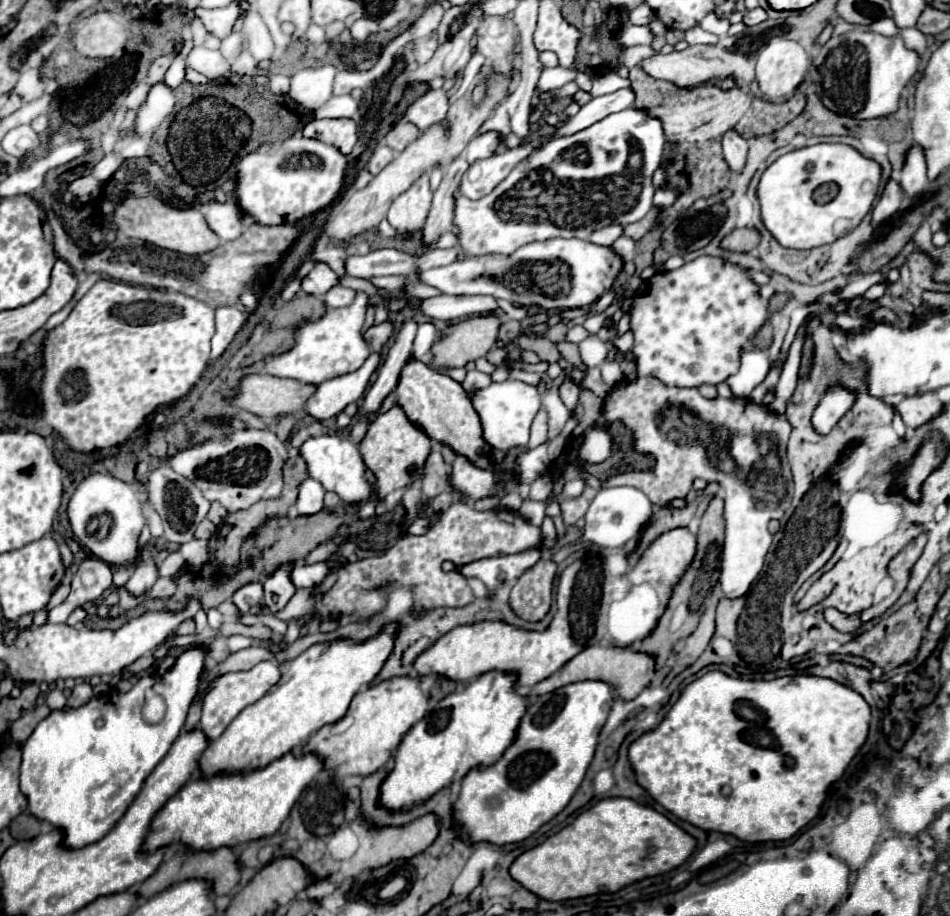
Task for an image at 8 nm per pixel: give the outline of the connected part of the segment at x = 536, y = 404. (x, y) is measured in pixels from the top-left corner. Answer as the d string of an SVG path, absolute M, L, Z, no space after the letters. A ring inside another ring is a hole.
M506 379L500 383L492 381L488 387L476 389L470 395L470 399L472 399L476 413L480 415L482 439L488 441L488 445L492 449L510 449L510 447L518 447L518 445L522 445L522 447L528 445L532 419L536 417L536 413L542 407L540 393L534 385L528 385L528 383L516 381L516 379Z

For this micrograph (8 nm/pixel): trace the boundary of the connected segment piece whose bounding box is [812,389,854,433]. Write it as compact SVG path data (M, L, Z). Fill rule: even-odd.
M830 389L824 395L824 399L820 401L820 405L816 407L814 417L812 417L812 425L818 433L828 433L838 423L838 419L852 407L854 395L848 393L846 389L842 389L842 401L844 403L834 403L834 389Z

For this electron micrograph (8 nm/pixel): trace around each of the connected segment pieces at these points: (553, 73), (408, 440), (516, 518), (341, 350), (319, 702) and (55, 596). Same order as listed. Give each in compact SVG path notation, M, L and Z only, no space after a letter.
M562 65L554 67L554 69L544 69L542 75L540 75L540 81L536 85L536 91L548 91L552 95L552 99L560 99L556 95L556 89L564 87L566 83L574 81L576 79L576 69L566 69Z
M394 405L392 409L378 413L372 419L364 441L360 443L360 451L366 467L378 479L375 514L380 517L399 504L402 490L406 485L412 485L420 479L420 471L430 453L430 439L418 425L410 423L406 413L398 405Z
M454 501L452 507L444 513L440 513L436 517L436 521L432 523L430 531L422 537L416 535L406 535L404 539L400 539L392 549L388 549L382 557L370 557L370 559L360 559L356 563L342 563L342 567L332 569L330 575L326 579L332 579L328 595L332 599L332 617L338 615L348 615L348 613L358 613L362 617L372 615L380 609L384 609L386 605L386 593L394 587L400 585L414 585L414 605L418 609L432 609L432 607L464 607L468 605L474 595L466 583L466 579L462 575L458 575L456 571L444 571L442 563L452 561L454 565L462 565L462 563L470 563L482 557L492 557L492 555L500 555L500 553L520 553L524 549L530 549L534 545L540 543L540 527L534 527L532 523L528 523L520 513L514 511L506 511L506 509L496 509L496 511L476 511L470 503L462 503L462 501Z
M358 291L348 307L326 309L326 313L318 321L306 321L304 325L294 327L294 345L282 355L266 357L264 371L274 377L296 379L306 385L318 385L326 379L334 379L360 369L366 357L370 357L370 347L360 335L366 307L368 295L364 291Z
M392 621L382 625L374 637L364 641L344 637L308 647L286 665L280 681L258 703L246 707L226 727L226 731L206 747L200 759L200 771L210 775L220 771L232 773L258 769L304 745L320 727L342 719L352 697L382 671L394 651L398 631L400 625Z
M60 584L54 590L54 593L52 593L52 595L50 597L50 601L49 601L48 605L46 606L46 609L50 610L50 609L56 607L57 605L61 604L66 599L69 592L70 592L69 585Z

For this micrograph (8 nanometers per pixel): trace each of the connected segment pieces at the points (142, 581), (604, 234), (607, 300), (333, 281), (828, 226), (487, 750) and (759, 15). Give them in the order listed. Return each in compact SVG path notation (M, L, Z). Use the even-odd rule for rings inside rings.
M144 545L140 549L138 561L132 569L132 575L126 583L126 589L134 595L144 595L158 579L158 569L156 569L156 557L158 557L158 549L156 545Z
M608 225L604 229L598 229L590 235L590 241L602 247L610 247L618 237L622 235L622 227L620 225Z
M614 291L604 293L596 303L592 303L592 305L590 305L590 311L588 311L588 313L590 313L590 315L592 315L592 313L602 313L602 311L612 303L612 299L614 299L614 297L616 297L616 293L614 293Z
M316 263L314 269L302 279L300 287L308 295L324 295L334 285L338 285L338 275L326 263Z
M818 143L790 151L762 173L756 187L762 223L780 245L790 249L812 249L834 243L838 237L850 233L870 211L878 193L880 173L882 169L876 161L842 143ZM830 183L836 191L832 189L832 195L826 195L824 203L820 203L816 189Z
M486 671L462 689L440 699L402 739L396 763L380 789L380 805L410 809L450 783L462 779L472 767L492 765L516 741L518 725L528 699L518 693L518 675L510 671Z
M760 7L754 9L754 11L744 13L744 25L758 25L762 21L766 21L766 11L760 9Z

